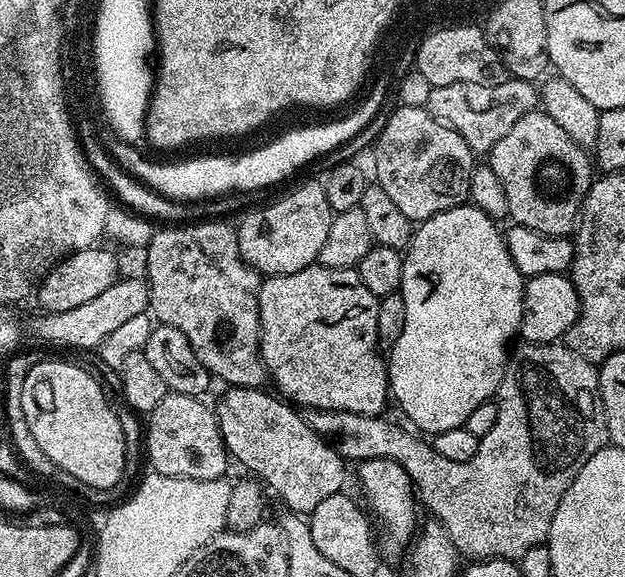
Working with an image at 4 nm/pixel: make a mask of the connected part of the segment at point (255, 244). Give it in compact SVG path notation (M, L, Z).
M324 183L301 184L290 196L285 196L266 208L254 207L240 217L241 224L236 225L240 256L263 276L298 273L299 270L310 268L318 261L317 256L323 248L323 242L327 242L327 230L331 230L334 215L333 207L327 202Z

